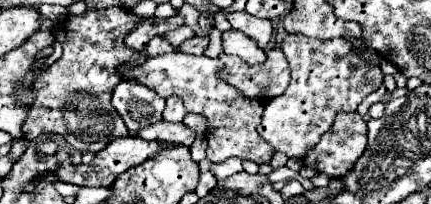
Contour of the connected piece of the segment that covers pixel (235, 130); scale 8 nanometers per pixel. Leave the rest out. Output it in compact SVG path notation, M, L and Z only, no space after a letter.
M171 52L157 58L147 58L143 66L125 66L121 68L121 74L125 74L125 78L149 86L161 98L177 96L183 100L187 112L205 116L205 138L209 142L207 158L211 162L223 162L229 156L237 156L241 160L251 160L257 164L269 164L275 154L275 148L257 134L257 122L261 118L261 110L265 104L257 98L241 96L239 90L235 90L235 86L219 78L219 70L223 70L219 58Z

